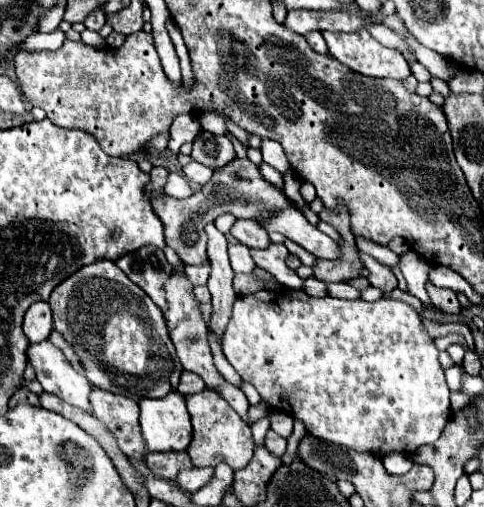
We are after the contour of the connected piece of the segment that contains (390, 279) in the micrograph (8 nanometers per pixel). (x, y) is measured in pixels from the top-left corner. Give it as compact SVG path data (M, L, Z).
M358 250L358 254L362 259L364 259L364 267L370 271L370 275L368 275L368 281L372 283L372 285L376 285L378 289L384 289L384 293L388 293L388 291L392 291L394 287L396 287L396 277L394 277L394 273L388 269L388 267L384 267L384 265L380 265L376 259L372 259L370 255L364 255L360 250Z

